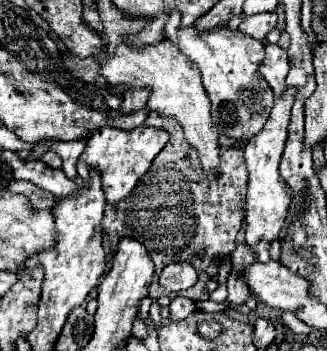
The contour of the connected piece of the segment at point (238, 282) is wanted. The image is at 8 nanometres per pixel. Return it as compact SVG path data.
M228 277L228 303L230 305L242 305L246 301L246 297L250 295L250 291L246 289L246 283L242 281L242 277Z

